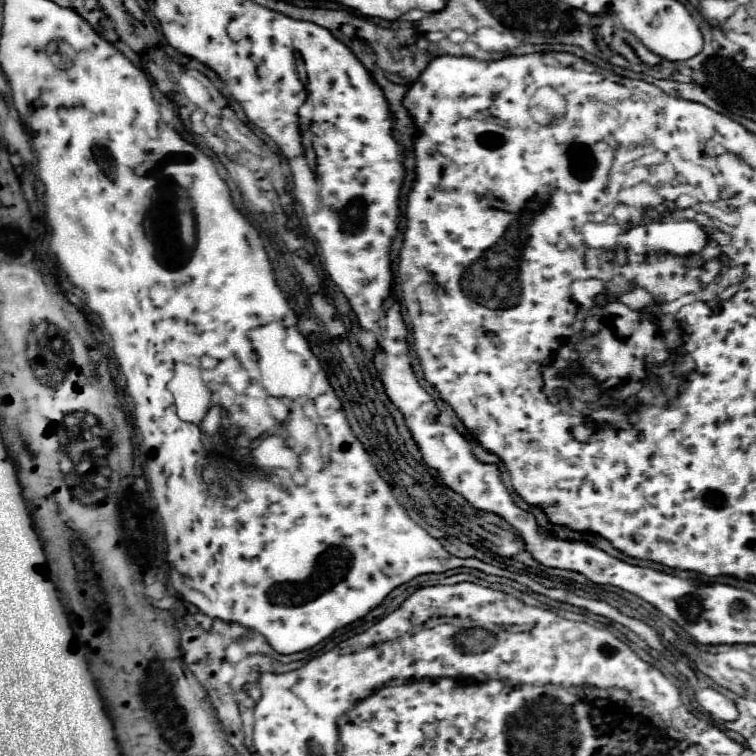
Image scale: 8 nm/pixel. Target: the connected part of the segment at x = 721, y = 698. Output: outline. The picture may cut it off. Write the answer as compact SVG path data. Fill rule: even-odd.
M704 688L704 690L698 690L696 692L696 700L698 704L712 714L714 720L736 720L738 718L738 710L736 710L736 704L726 698L724 694L712 690L712 688Z

